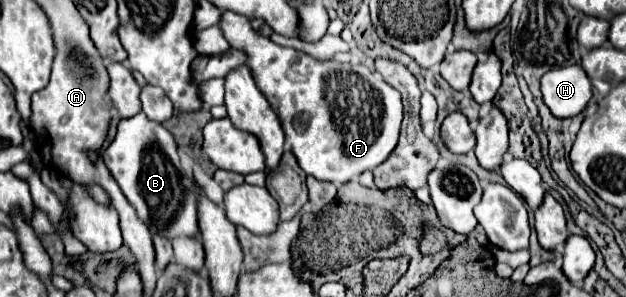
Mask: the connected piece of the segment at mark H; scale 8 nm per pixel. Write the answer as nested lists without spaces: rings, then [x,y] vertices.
[[[582,65],[552,69],[542,77],[544,103],[556,117],[574,117],[592,97],[592,85]]]

